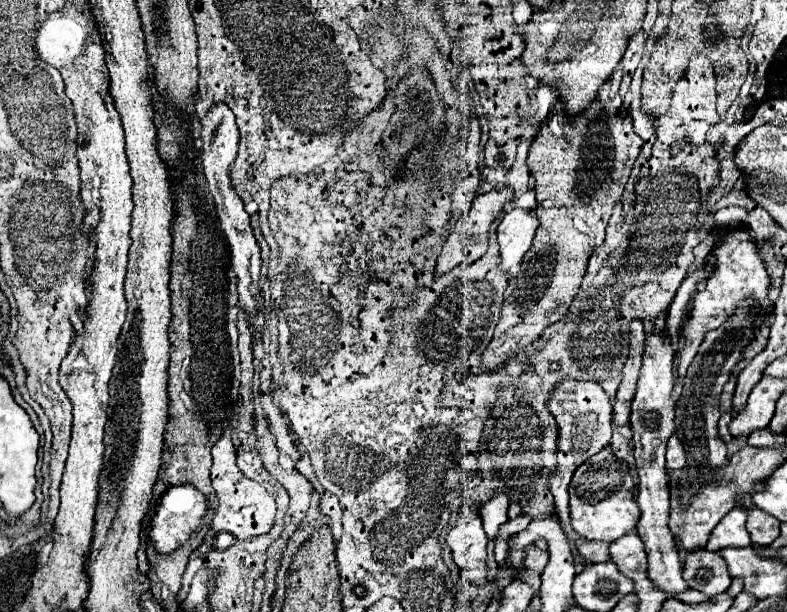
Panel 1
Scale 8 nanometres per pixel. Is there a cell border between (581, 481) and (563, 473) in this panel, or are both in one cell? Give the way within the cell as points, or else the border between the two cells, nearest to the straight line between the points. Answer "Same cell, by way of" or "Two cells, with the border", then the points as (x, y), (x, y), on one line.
Two cells, with the border (605, 449), (589, 460), (586, 460), (574, 472), (569, 485), (569, 515), (572, 528), (579, 537), (589, 541), (602, 541), (609, 545)

